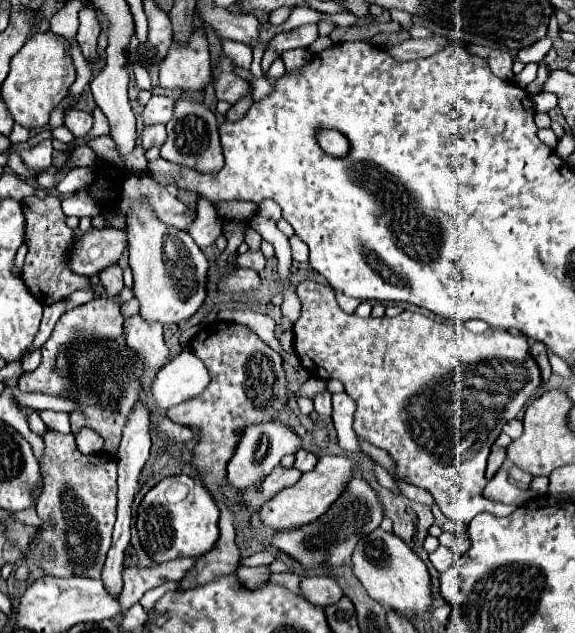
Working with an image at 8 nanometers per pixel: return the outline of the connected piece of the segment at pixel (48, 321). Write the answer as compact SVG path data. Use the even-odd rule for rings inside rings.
M64 297L64 299L60 299L58 303L44 305L44 317L42 317L42 325L40 325L40 331L38 331L38 335L36 335L34 345L30 347L30 351L32 351L32 349L36 349L36 347L42 347L42 345L46 343L48 335L54 331L54 325L58 323L58 319L60 319L60 317L66 313L66 303L68 303L68 299Z

